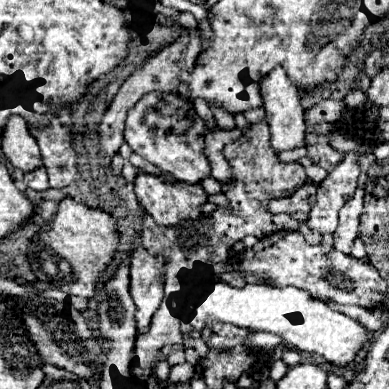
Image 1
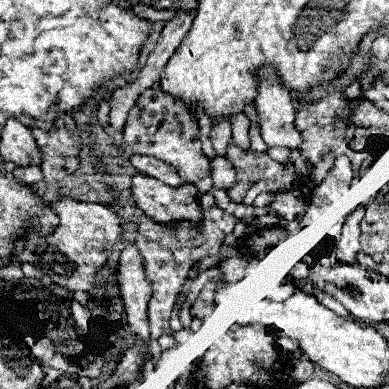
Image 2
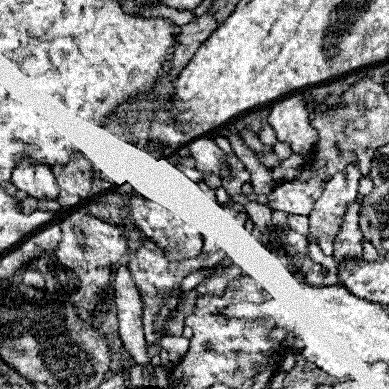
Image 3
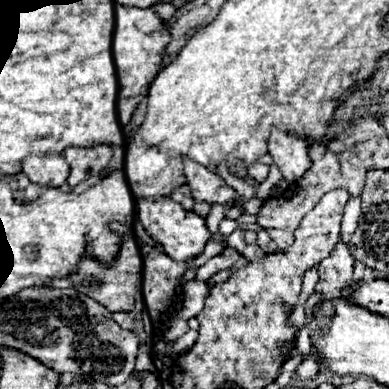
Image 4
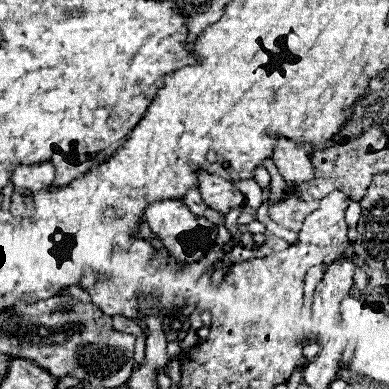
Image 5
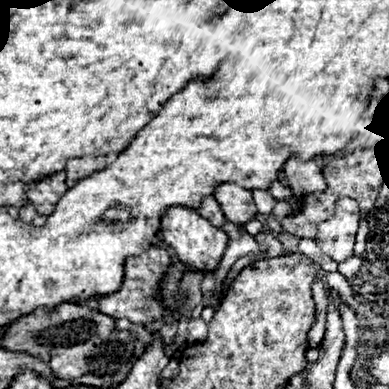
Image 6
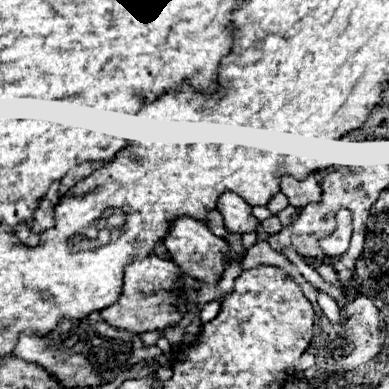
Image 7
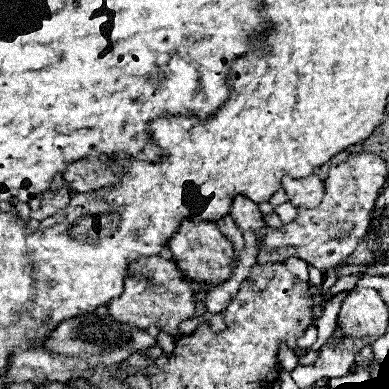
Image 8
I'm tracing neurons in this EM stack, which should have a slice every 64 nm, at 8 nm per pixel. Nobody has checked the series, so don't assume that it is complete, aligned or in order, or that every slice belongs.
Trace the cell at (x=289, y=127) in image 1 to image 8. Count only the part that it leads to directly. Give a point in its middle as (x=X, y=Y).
(x=309, y=192)

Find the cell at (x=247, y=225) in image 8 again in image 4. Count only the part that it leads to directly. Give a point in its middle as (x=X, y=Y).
(x=205, y=184)

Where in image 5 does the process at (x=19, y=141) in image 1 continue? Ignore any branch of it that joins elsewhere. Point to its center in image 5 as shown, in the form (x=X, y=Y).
(x=28, y=177)

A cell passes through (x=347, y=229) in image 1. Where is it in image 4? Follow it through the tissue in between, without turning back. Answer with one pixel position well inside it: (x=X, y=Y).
(x=336, y=273)

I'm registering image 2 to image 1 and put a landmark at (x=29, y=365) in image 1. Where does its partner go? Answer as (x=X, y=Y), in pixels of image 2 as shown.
(x=27, y=362)

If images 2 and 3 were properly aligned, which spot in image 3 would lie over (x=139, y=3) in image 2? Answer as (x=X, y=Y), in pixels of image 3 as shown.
(x=150, y=13)

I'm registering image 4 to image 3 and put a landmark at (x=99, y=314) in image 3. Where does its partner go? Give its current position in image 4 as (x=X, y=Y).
(x=122, y=311)

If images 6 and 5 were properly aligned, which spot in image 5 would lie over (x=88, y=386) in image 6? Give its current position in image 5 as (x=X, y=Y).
(x=88, y=384)

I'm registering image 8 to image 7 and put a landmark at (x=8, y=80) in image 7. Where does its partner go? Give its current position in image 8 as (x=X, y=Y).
(x=8, y=92)

